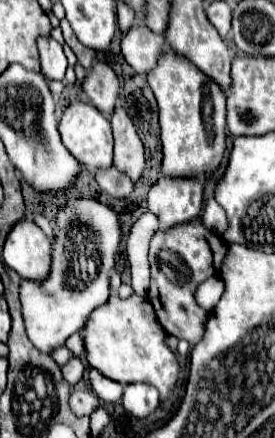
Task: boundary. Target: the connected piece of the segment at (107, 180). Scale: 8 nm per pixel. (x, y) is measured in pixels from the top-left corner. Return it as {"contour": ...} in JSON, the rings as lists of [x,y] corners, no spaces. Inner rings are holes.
{"contour":[[[114,165],[106,167],[106,169],[98,169],[96,171],[96,181],[102,187],[102,191],[106,191],[112,197],[124,199],[132,193],[134,183],[130,181],[130,177],[126,177],[126,173],[118,171]]]}

